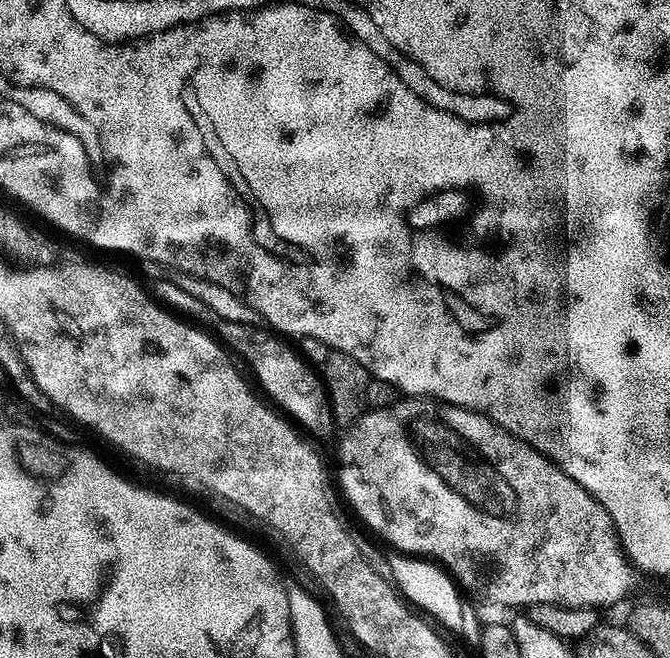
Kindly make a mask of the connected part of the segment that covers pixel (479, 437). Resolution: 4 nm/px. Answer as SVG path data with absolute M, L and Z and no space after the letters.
M400 398L389 408L373 408L365 411L344 436L340 444L340 484L352 503L352 508L381 536L393 544L393 549L413 557L431 558L450 573L465 593L473 592L492 604L505 604L512 610L527 609L529 604L561 604L567 608L594 608L603 610L607 604L616 604L632 592L636 584L637 569L624 554L616 527L610 514L581 484L567 476L552 460L546 459L538 450L522 442L514 434L498 426L489 416L445 404L435 398Z

